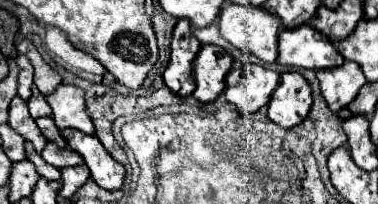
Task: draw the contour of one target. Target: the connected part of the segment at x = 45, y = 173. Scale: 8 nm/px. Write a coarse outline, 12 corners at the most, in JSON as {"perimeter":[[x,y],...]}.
{"perimeter":[[26,142],[26,158],[46,180],[60,180],[60,170],[46,164]]}

